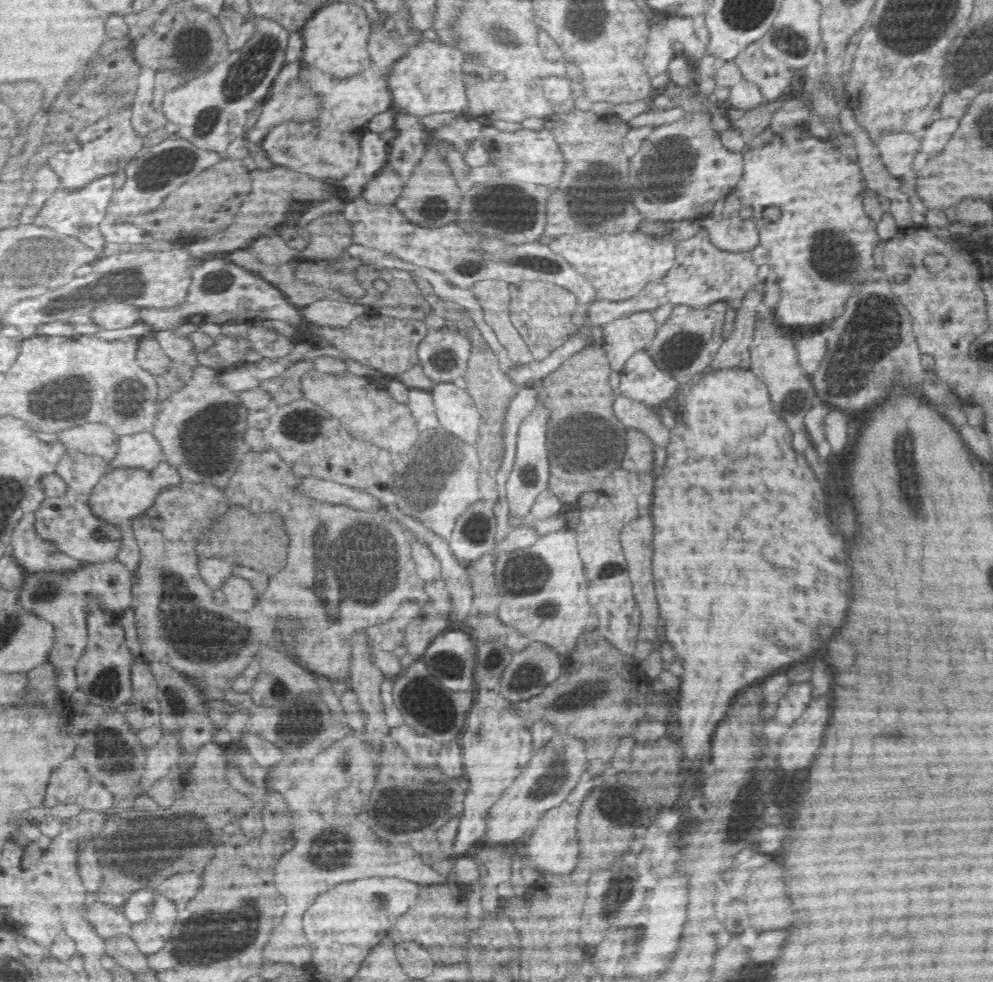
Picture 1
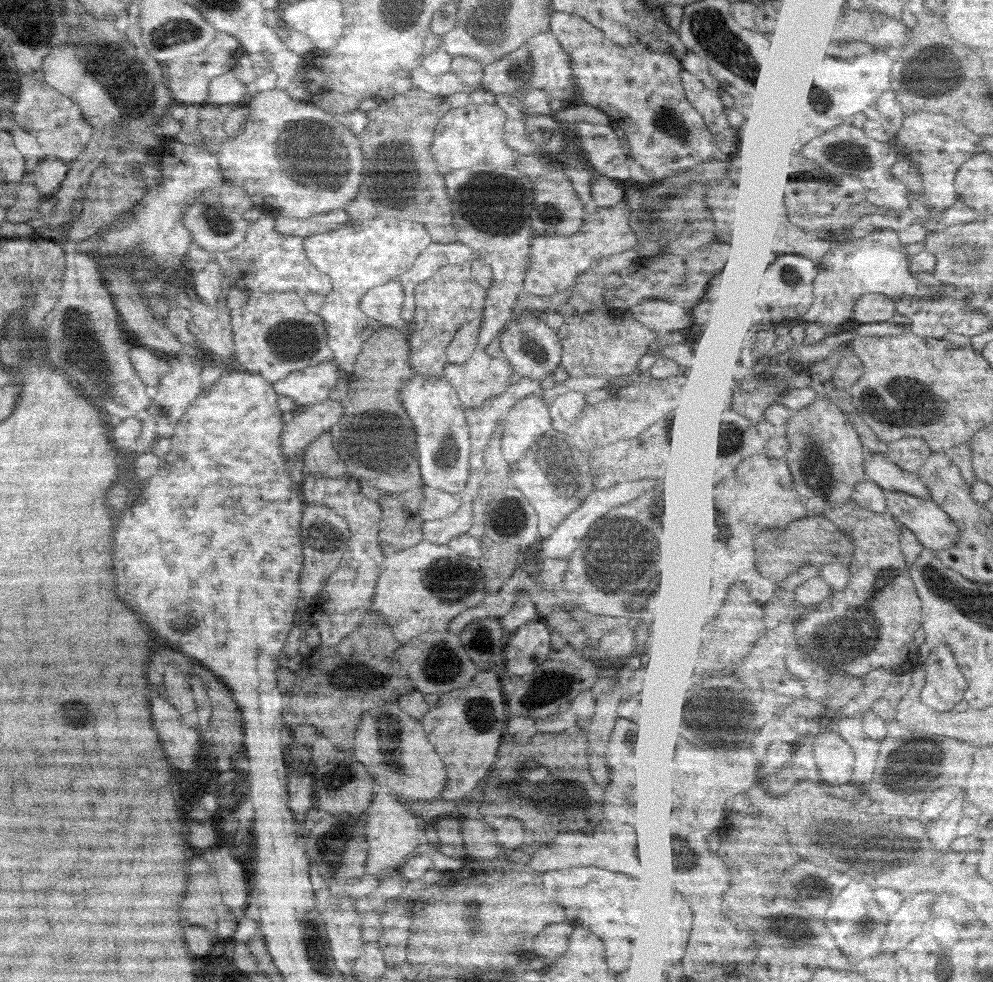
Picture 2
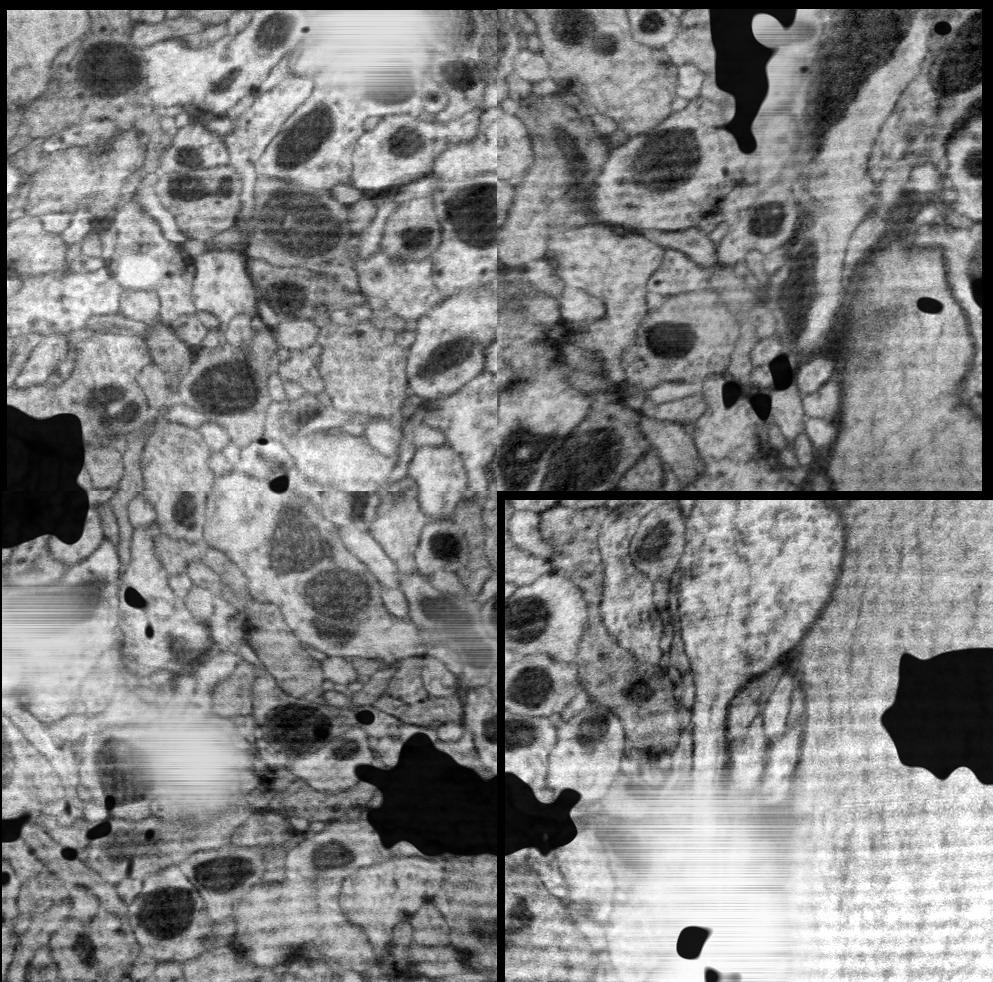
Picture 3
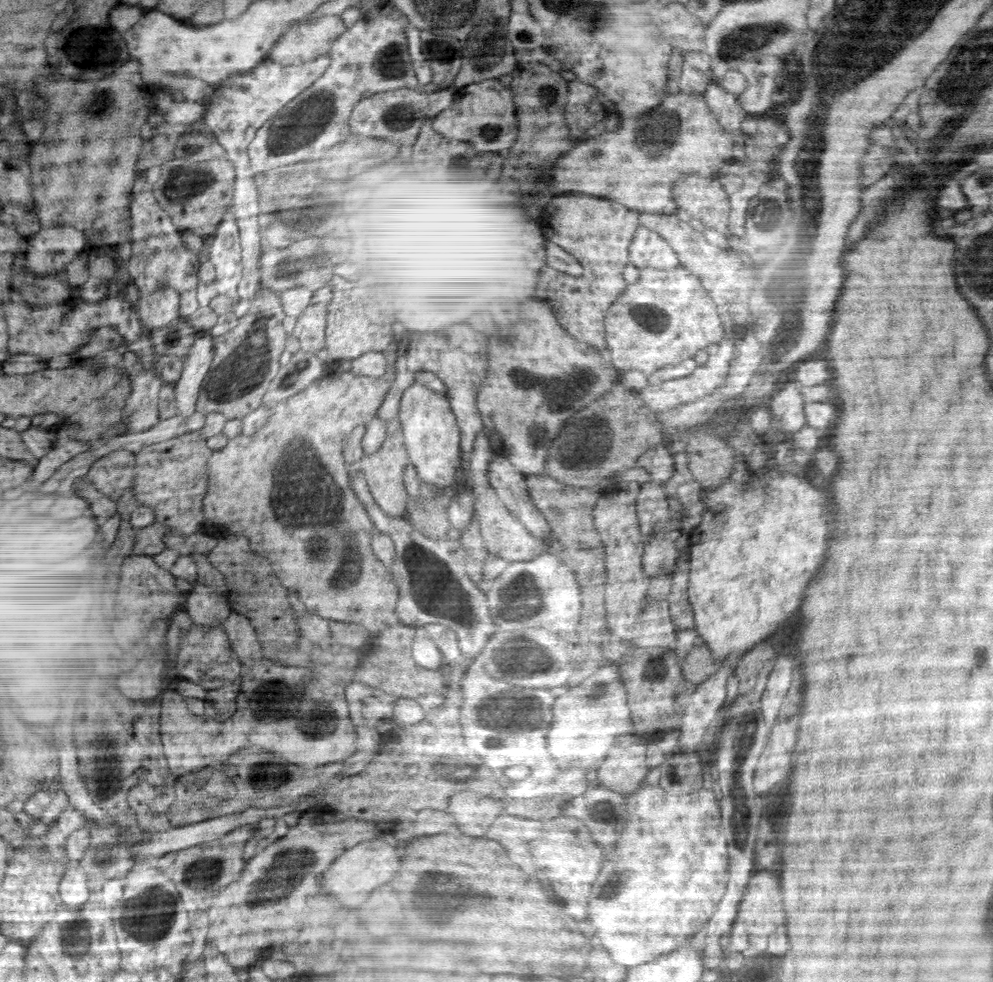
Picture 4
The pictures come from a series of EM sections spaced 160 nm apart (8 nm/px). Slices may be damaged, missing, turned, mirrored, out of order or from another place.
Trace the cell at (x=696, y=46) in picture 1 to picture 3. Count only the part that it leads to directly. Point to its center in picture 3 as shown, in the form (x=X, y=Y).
(x=651, y=25)

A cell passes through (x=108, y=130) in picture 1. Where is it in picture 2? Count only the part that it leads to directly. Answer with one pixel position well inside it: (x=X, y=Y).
(x=939, y=146)

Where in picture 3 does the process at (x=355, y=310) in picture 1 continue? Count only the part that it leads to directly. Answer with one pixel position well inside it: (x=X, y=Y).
(x=296, y=334)

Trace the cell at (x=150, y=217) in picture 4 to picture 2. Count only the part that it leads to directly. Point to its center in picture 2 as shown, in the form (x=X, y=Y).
(x=874, y=264)

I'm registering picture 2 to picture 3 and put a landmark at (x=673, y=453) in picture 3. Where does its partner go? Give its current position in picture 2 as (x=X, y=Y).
(x=291, y=443)

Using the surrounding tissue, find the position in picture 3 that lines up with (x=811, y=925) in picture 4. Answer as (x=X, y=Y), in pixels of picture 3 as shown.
(x=815, y=941)

